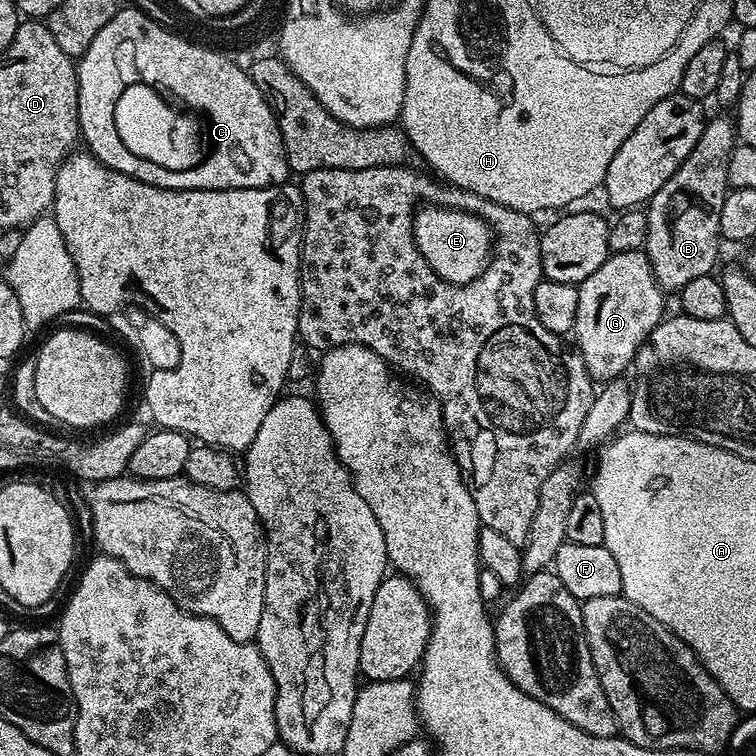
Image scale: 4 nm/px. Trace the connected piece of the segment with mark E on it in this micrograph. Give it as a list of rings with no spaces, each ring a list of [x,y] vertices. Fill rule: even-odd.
[[[441,204],[424,207],[413,217],[413,232],[419,252],[431,269],[451,284],[469,284],[480,277],[488,268],[494,247],[494,233],[487,221],[471,212],[445,208]]]

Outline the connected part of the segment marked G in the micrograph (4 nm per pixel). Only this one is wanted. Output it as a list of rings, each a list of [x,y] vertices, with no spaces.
[[[644,250],[638,252],[612,252],[590,278],[578,286],[578,314],[572,327],[576,336],[575,351],[580,353],[588,375],[596,382],[607,382],[625,375],[636,358],[640,345],[659,326],[666,316],[666,292],[656,281],[655,272]]]

